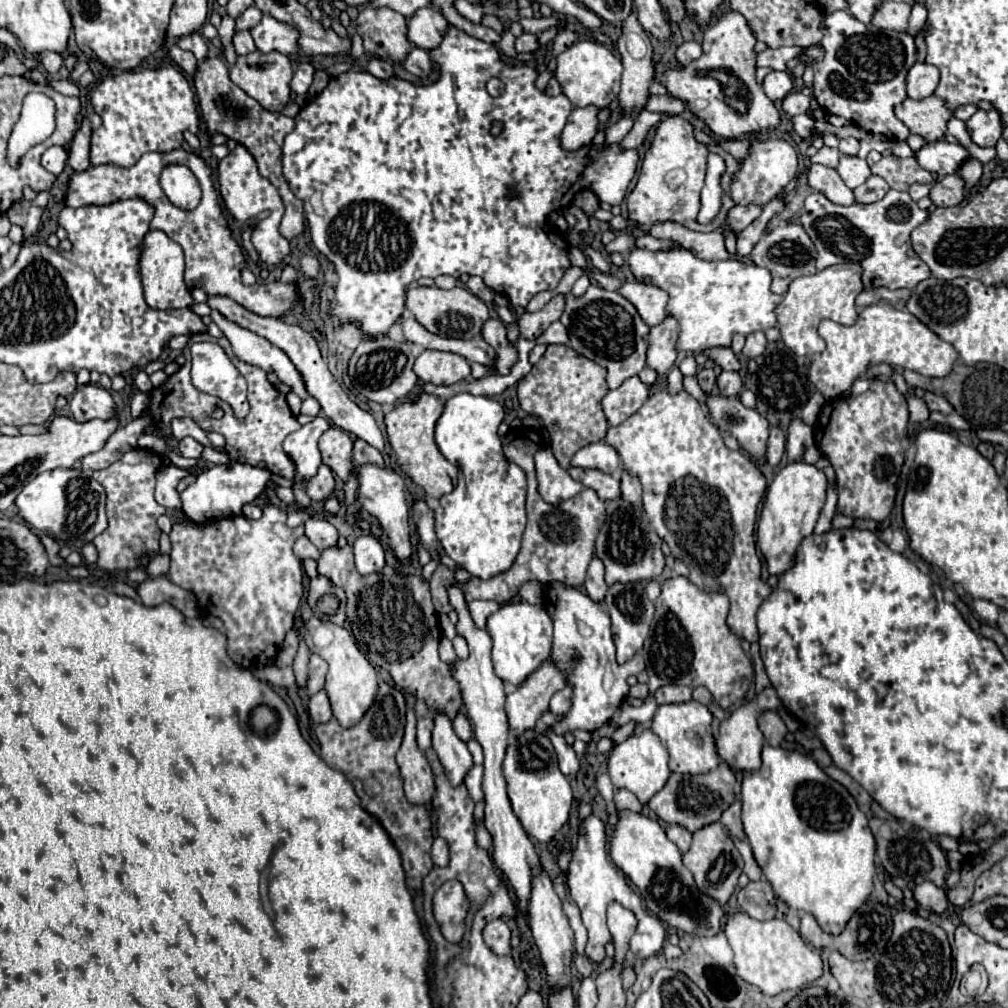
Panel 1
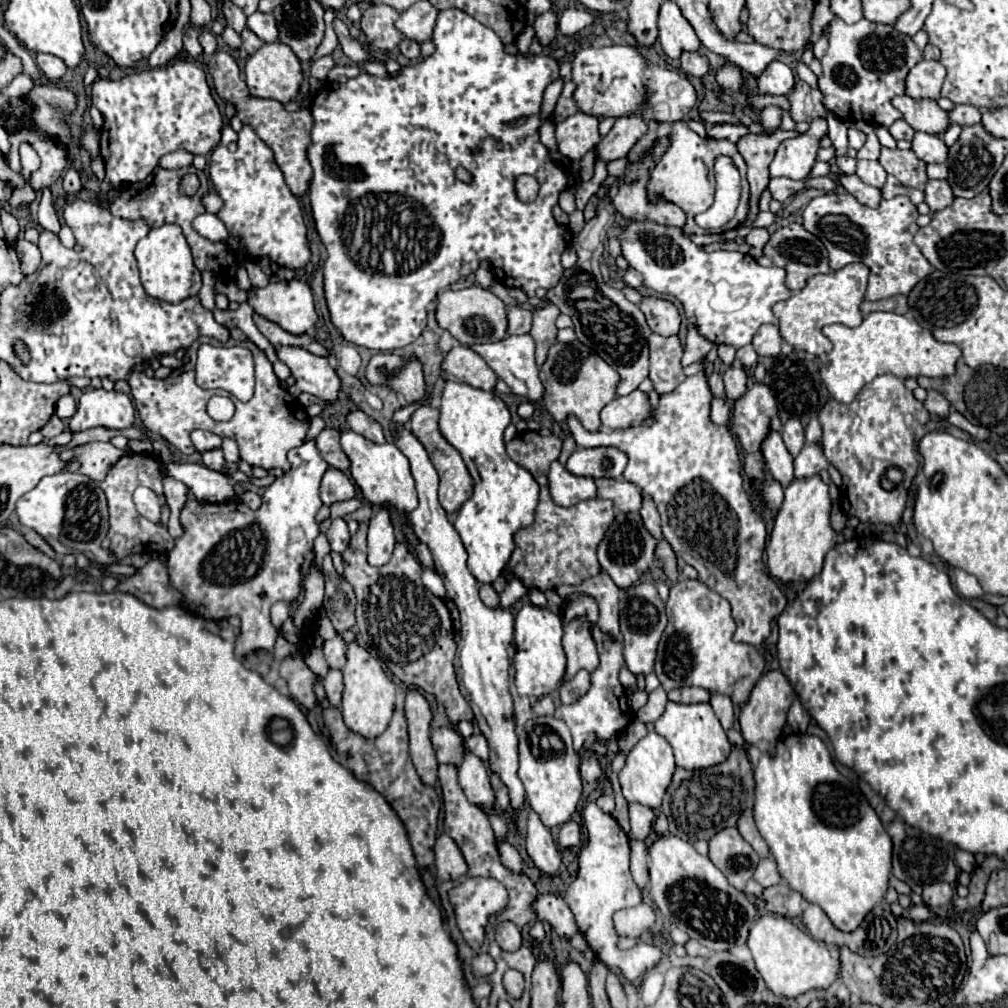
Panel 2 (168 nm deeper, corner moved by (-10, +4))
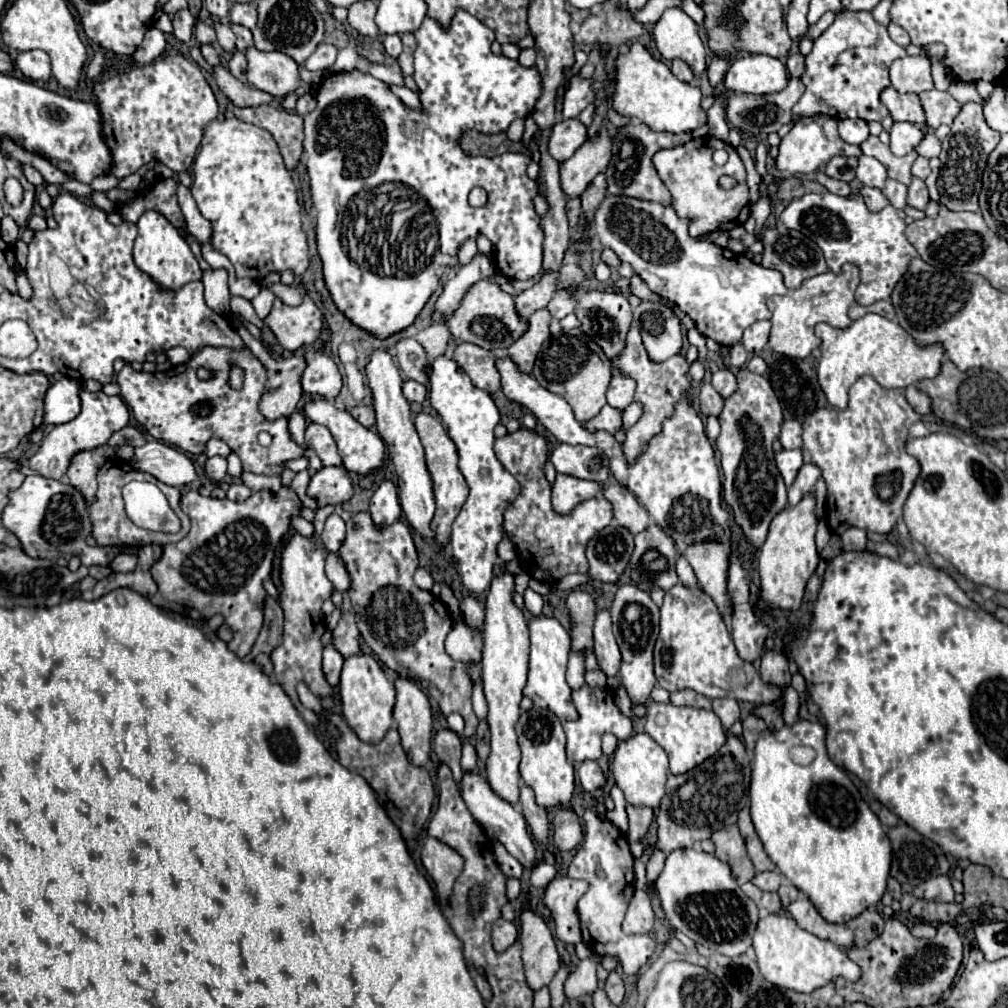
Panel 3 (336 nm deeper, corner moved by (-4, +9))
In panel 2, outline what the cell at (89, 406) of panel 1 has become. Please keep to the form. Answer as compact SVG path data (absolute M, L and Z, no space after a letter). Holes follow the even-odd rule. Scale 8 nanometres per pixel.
M87 388L83 392L83 396L79 398L79 406L77 412L73 414L73 418L69 420L69 430L77 432L77 430L87 430L87 428L95 428L95 426L107 426L107 428L131 428L135 420L135 408L133 402L129 400L127 394L117 392L117 390L103 390L103 388Z

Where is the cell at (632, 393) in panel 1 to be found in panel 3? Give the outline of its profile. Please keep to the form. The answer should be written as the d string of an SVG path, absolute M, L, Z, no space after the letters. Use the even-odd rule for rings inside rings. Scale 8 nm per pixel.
M605 405L601 409L601 413L595 419L583 423L583 427L587 431L591 431L591 433L595 433L595 431L607 431L607 433L615 435L621 429L621 411Z

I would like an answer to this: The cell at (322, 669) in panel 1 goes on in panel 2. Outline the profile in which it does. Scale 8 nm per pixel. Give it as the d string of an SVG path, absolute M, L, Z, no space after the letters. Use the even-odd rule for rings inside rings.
M343 632L343 634L339 634L337 638L333 638L333 640L327 640L325 644L323 644L323 654L325 654L325 660L327 660L327 666L333 670L333 668L337 668L337 670L341 670L343 666L345 666L345 644L347 642L351 642L351 640L355 640L355 632Z

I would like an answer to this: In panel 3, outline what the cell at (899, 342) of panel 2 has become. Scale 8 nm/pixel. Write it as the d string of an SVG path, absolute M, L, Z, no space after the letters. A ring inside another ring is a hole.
M875 313L853 321L847 329L835 329L827 323L817 323L815 335L823 339L817 367L819 385L827 401L837 409L847 407L847 391L863 375L871 375L883 389L905 389L907 385L915 385L921 379L933 379L941 367L941 345L919 347L915 345L913 337L897 323Z

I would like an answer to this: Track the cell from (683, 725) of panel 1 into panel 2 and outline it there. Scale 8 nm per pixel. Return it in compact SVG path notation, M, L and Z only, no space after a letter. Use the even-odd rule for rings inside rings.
M667 702L665 712L661 718L655 722L657 734L669 740L675 752L675 762L677 766L685 770L701 770L709 768L715 764L721 764L727 760L731 752L731 744L727 740L725 730L721 728L721 722L717 720L713 708L705 702L701 704L677 704L677 702Z

